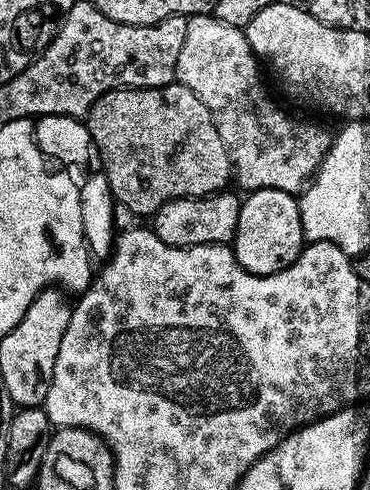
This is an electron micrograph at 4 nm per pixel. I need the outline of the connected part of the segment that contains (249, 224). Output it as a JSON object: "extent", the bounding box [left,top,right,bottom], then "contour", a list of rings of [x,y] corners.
{"extent":[231,190,305,274],"contour":[[[254,190],[244,195],[239,224],[231,243],[237,263],[252,274],[274,274],[289,265],[305,249],[301,203],[294,195],[278,190]]]}

